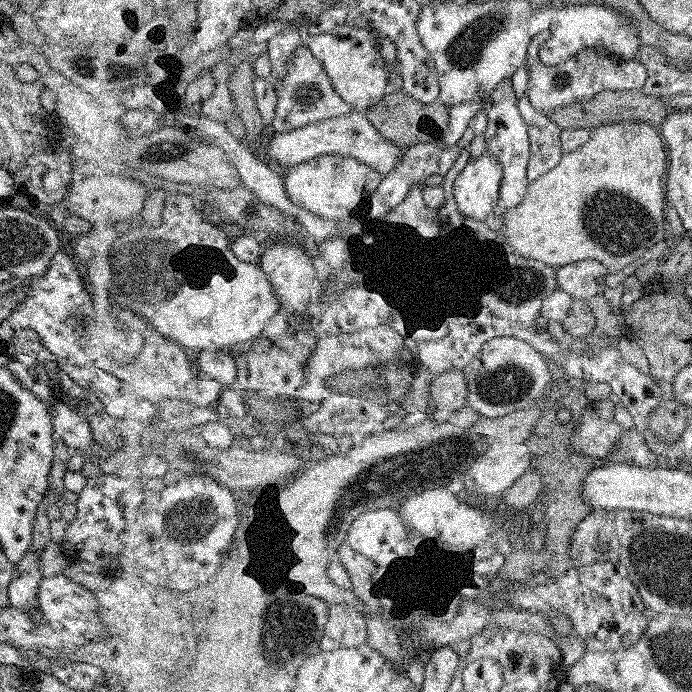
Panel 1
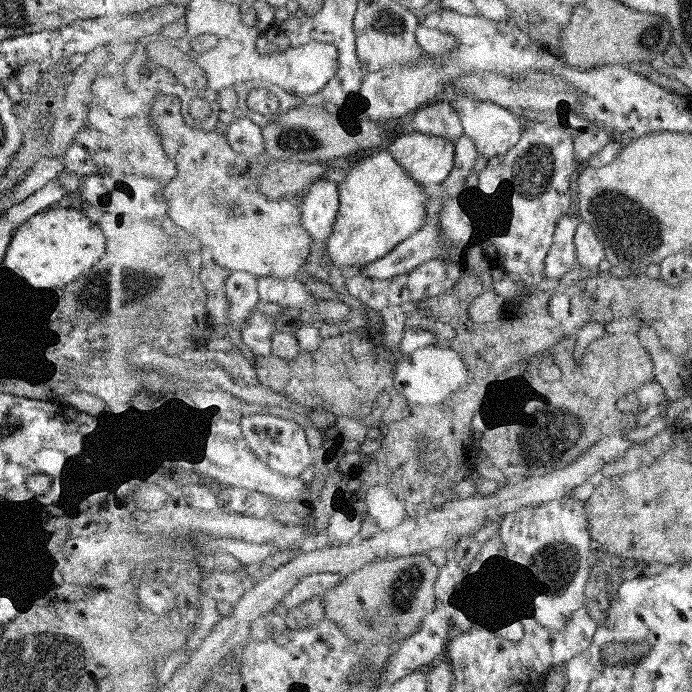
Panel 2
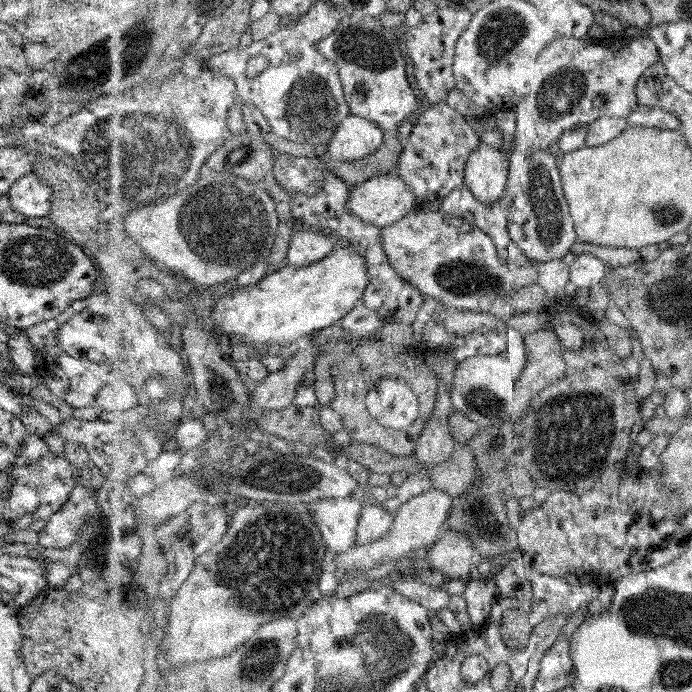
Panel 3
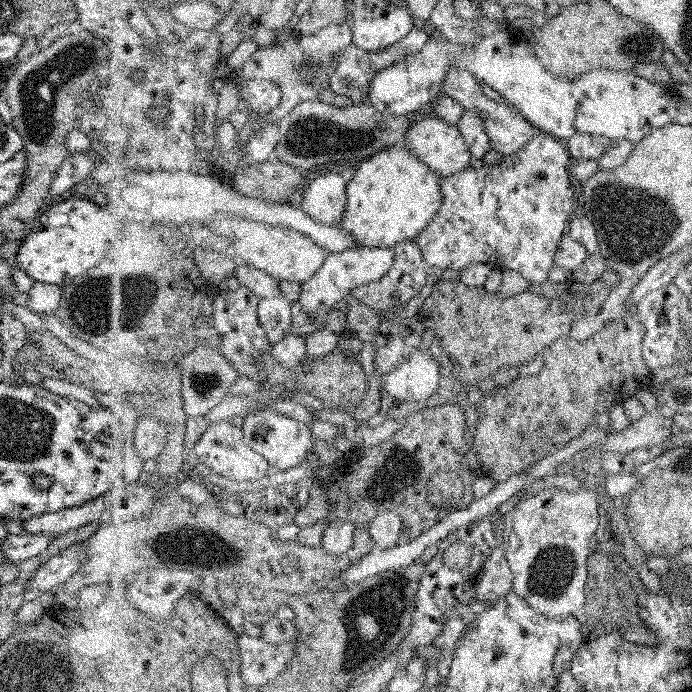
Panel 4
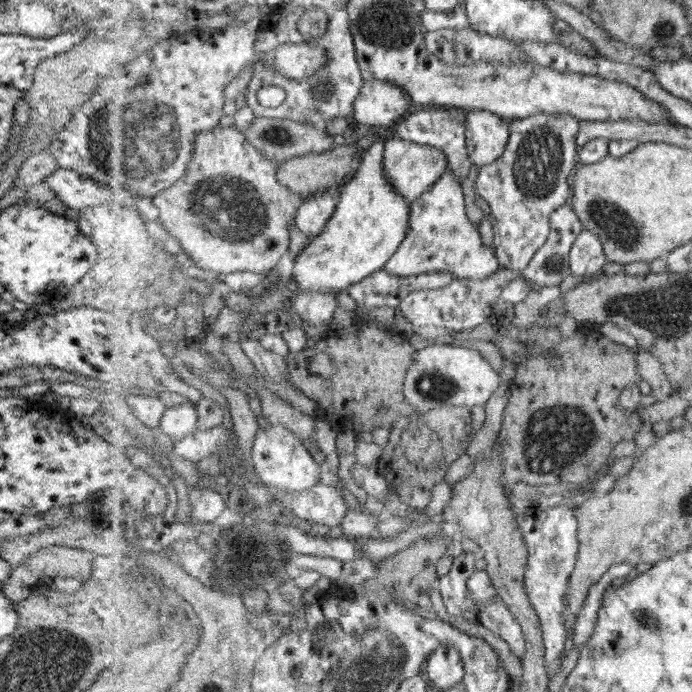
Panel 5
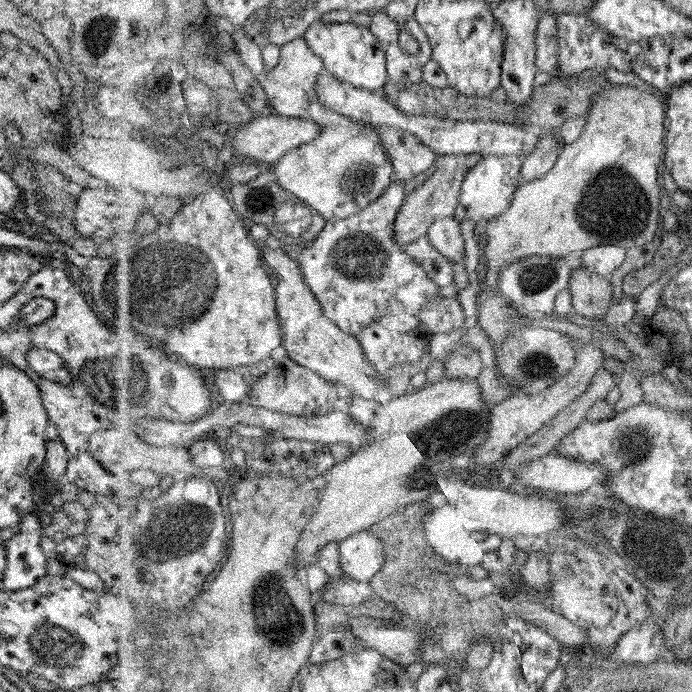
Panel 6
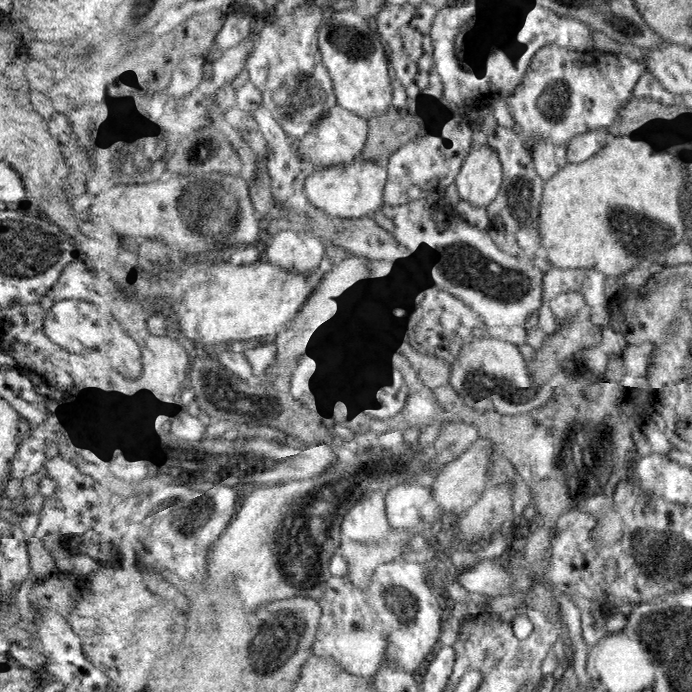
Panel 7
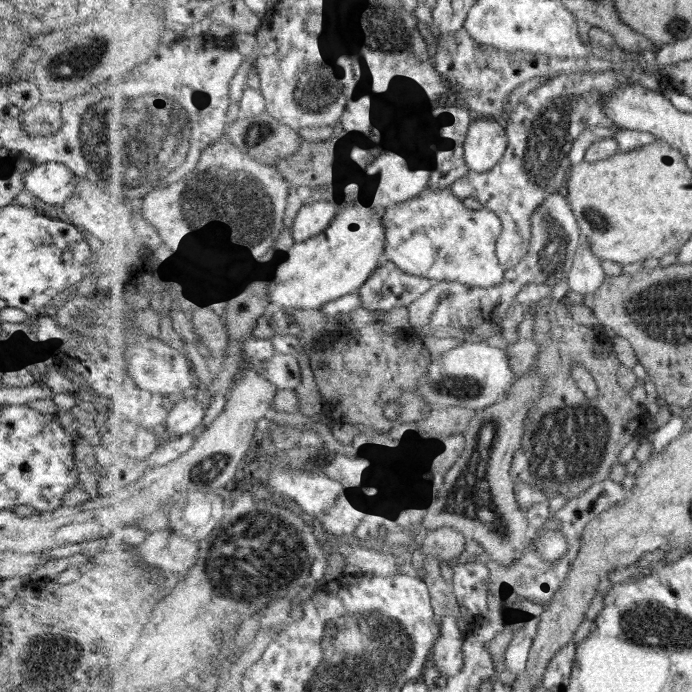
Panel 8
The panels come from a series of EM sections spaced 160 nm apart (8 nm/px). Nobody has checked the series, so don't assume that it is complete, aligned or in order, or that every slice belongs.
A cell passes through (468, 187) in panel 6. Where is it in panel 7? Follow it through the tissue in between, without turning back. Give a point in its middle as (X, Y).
(479, 182)

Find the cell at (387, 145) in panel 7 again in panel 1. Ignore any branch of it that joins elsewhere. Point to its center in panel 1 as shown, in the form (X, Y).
(403, 119)

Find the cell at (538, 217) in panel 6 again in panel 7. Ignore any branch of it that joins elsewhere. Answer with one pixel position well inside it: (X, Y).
(625, 205)

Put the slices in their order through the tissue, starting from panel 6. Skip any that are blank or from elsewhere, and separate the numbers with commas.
6, 1, 7, 3, 8, 5, 2, 4

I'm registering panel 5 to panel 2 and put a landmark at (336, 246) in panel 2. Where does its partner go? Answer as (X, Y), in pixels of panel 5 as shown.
(336, 246)

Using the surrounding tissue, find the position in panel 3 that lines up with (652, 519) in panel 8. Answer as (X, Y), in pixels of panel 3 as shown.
(652, 503)

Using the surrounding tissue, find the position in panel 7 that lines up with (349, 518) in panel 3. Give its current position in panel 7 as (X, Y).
(362, 499)

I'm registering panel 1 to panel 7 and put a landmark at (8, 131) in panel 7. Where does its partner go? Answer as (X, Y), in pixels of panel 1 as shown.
(6, 125)

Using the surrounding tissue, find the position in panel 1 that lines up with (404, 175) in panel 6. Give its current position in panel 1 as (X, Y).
(397, 185)

